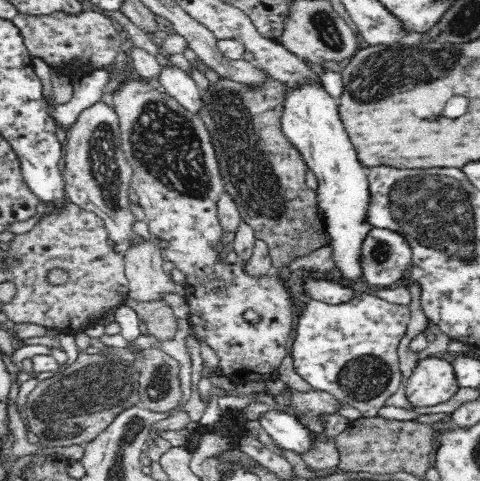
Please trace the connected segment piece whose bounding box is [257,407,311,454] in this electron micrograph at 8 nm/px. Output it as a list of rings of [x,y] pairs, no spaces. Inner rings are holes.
[[[272,407],[262,412],[257,420],[277,446],[298,454],[309,449],[311,443],[309,430],[280,408]]]

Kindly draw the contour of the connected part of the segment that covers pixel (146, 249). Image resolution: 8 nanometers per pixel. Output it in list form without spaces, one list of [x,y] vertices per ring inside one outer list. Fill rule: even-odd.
[[[140,240],[136,244],[126,245],[122,256],[129,282],[129,296],[132,298],[148,302],[163,300],[163,294],[168,291],[184,295],[183,285],[175,284],[164,270],[164,256],[152,241]]]

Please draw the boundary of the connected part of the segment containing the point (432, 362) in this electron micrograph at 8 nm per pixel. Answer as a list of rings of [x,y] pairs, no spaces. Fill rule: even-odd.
[[[428,356],[413,366],[406,396],[414,406],[436,406],[454,398],[460,387],[451,361]]]

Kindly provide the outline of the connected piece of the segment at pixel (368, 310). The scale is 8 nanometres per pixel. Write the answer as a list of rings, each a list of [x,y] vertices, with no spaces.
[[[366,291],[362,294],[356,293],[355,297],[352,298],[350,302],[344,302],[344,304],[331,305],[310,299],[305,304],[302,304],[299,311],[295,314],[296,330],[294,330],[294,332],[296,332],[296,336],[294,336],[294,340],[292,340],[292,348],[290,348],[289,354],[293,360],[294,370],[296,371],[296,374],[298,374],[302,380],[306,380],[313,389],[329,392],[342,404],[350,404],[350,406],[354,406],[354,408],[357,408],[360,411],[362,417],[378,417],[378,410],[382,408],[386,398],[393,395],[401,383],[402,375],[401,367],[398,365],[398,345],[406,333],[406,325],[409,320],[410,308],[408,305],[394,304],[376,296],[372,296]]]

